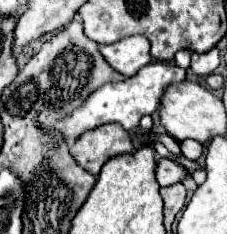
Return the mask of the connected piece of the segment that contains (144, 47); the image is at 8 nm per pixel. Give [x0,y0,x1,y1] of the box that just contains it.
[100,35,152,77]

